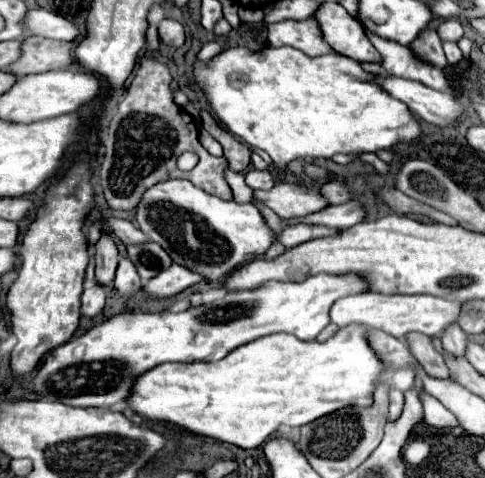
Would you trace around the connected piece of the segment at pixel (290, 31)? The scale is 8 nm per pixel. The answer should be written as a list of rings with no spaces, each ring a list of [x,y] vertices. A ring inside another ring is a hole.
[[[308,17],[308,21],[280,21],[267,26],[267,44],[274,47],[290,45],[300,49],[306,55],[320,57],[324,53],[336,53],[320,33],[316,17]]]

